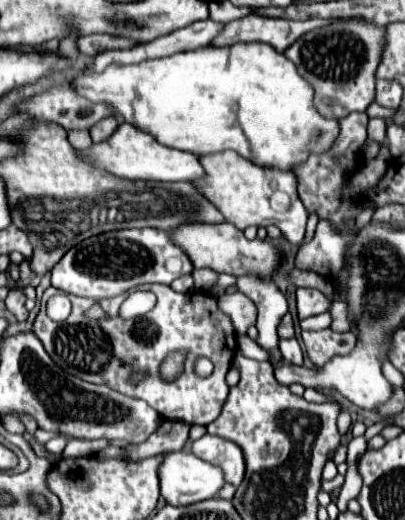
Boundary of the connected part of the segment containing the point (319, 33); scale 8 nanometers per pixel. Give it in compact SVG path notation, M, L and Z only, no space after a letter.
M349 19L337 21L329 27L319 27L299 37L291 47L283 51L291 59L305 81L311 83L315 97L315 109L327 119L341 119L353 111L365 111L375 99L375 71L381 61L385 27L371 21Z

